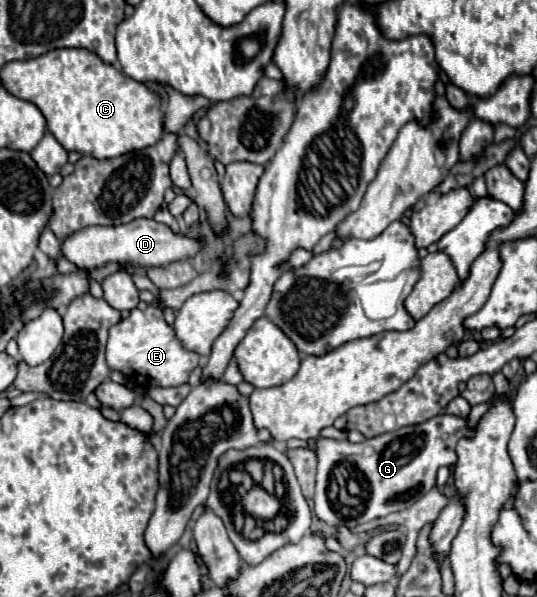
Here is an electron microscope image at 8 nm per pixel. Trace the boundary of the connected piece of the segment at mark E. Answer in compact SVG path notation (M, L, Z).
M148 305L146 309L132 309L126 319L110 327L106 363L110 371L120 371L142 387L176 387L186 383L192 369L198 367L198 355L184 349L172 325L164 321L162 311Z

